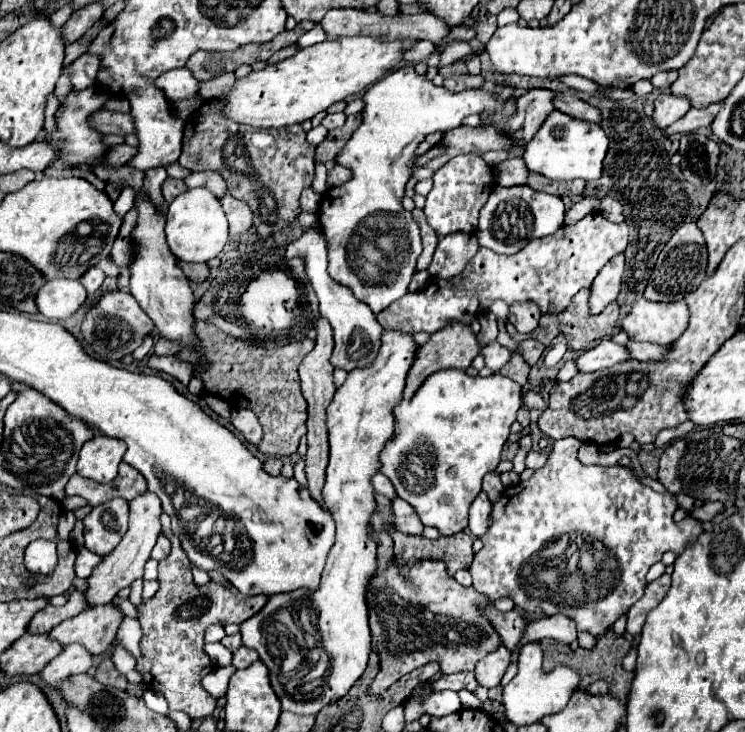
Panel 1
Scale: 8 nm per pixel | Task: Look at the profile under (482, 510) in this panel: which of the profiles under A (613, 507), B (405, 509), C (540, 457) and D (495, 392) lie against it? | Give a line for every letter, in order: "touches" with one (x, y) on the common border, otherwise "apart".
A: touches (488, 520)
B: apart
C: apart
D: touches (470, 505)

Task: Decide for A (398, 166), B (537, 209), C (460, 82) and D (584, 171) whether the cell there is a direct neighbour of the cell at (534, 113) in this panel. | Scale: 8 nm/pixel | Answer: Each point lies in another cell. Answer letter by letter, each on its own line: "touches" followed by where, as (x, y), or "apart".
A: touches (511, 117)
B: apart
C: apart
D: touches (541, 124)

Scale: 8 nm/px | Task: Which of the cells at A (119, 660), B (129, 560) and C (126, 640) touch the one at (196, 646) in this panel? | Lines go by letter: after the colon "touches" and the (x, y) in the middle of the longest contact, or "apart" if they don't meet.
A: touches (140, 673)
B: touches (160, 522)
C: touches (140, 639)

